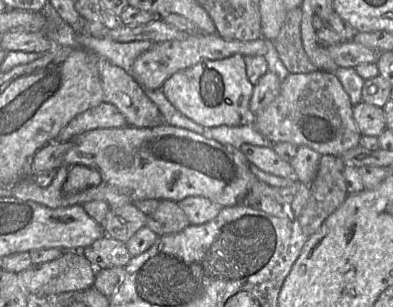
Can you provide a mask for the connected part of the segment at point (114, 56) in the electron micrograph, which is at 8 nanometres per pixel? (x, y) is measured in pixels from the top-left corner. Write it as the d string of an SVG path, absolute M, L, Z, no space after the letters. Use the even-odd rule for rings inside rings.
M87 32L79 33L81 35L76 39L78 46L93 52L97 56L106 58L131 77L133 76L133 64L137 57L155 44L149 40L120 43L108 37L94 37Z

